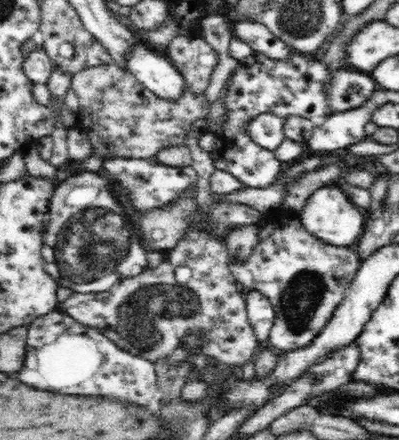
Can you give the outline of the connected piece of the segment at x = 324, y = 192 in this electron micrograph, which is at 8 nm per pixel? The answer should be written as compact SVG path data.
M337 184L325 185L316 189L308 198L305 207L299 213L299 219L303 227L315 239L322 243L333 245L338 248L354 246L363 235L367 216L343 193Z

